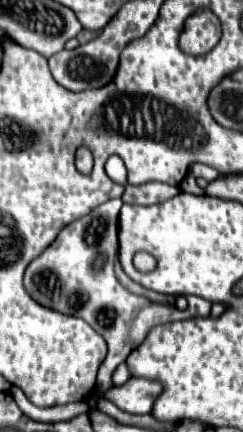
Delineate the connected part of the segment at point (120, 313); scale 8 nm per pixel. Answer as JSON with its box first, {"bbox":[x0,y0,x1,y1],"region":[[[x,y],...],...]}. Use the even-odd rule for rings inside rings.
{"bbox":[24,199,210,391],"region":[[[122,199],[106,201],[96,207],[90,215],[80,217],[78,221],[66,225],[54,243],[46,247],[42,255],[38,255],[26,269],[24,287],[26,291],[44,307],[54,311],[82,317],[94,331],[98,331],[108,343],[108,355],[102,361],[96,377],[96,387],[100,391],[108,391],[112,387],[114,369],[126,361],[130,351],[138,347],[144,337],[156,325],[166,325],[174,321],[208,317],[210,301],[190,295],[190,305],[186,311],[176,307],[154,303],[148,297],[134,295],[128,291],[114,273],[114,261],[118,257],[118,213],[122,207]],[[112,211],[112,217],[110,217]]]}

